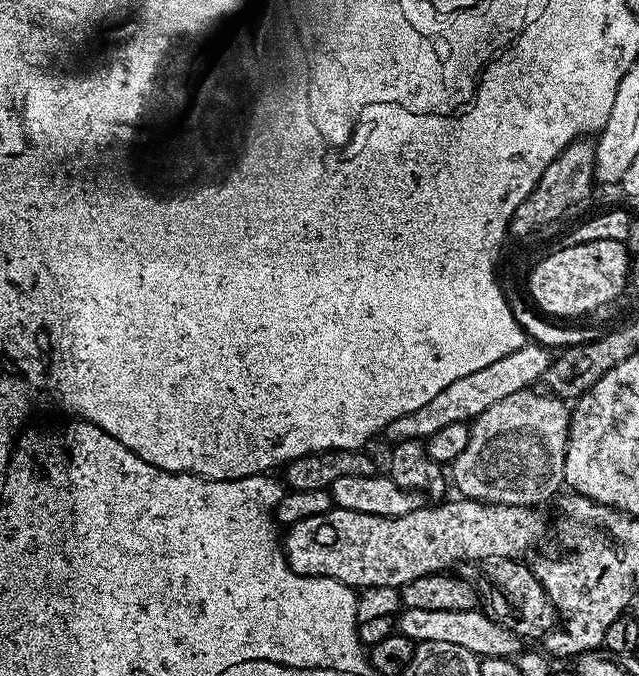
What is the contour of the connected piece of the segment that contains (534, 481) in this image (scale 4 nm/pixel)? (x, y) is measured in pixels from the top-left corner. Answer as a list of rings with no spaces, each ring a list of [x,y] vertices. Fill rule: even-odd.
[[[525,390],[494,402],[477,420],[471,421],[468,433],[470,442],[466,450],[450,466],[452,480],[461,497],[477,500],[483,504],[527,504],[540,506],[559,488],[565,487],[564,455],[568,449],[568,428],[572,425],[570,408],[559,396],[553,396],[544,390]]]

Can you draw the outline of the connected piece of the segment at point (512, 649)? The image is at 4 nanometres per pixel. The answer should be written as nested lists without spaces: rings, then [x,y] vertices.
[[[404,608],[401,611],[398,632],[416,644],[422,642],[451,642],[454,646],[462,646],[475,656],[516,658],[520,652],[522,638],[509,630],[508,625],[493,618],[487,611],[473,610],[414,610]]]

